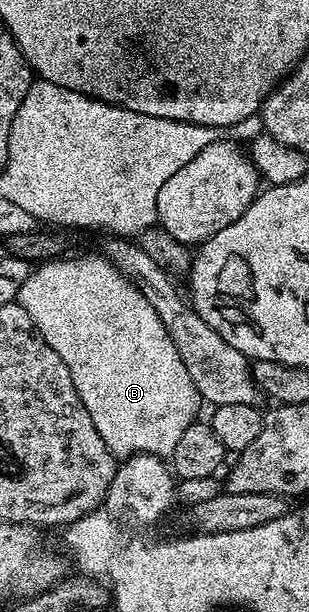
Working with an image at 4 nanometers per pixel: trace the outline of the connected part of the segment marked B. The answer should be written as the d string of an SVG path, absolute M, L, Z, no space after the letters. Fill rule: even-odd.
M99 253L84 254L81 258L68 257L61 256L55 260L45 260L29 273L28 279L20 289L18 299L20 307L39 328L40 337L44 342L50 344L50 348L54 348L58 356L62 356L62 364L70 368L70 380L74 380L74 388L86 412L90 412L90 420L94 420L94 428L98 428L98 436L106 440L106 448L110 448L110 452L120 460L130 458L134 454L155 454L161 460L167 459L174 452L174 444L178 444L182 432L186 432L186 428L190 428L190 424L197 421L199 414L196 413L199 412L200 406L202 407L198 388L194 388L194 380L190 380L190 372L186 372L186 364L182 364L182 356L178 356L178 348L174 348L174 340L170 340L170 332L162 328L162 320L158 320L158 312L150 308L150 300L142 296L140 289L129 278L122 276L122 272L118 272L118 268L114 268L114 264Z

